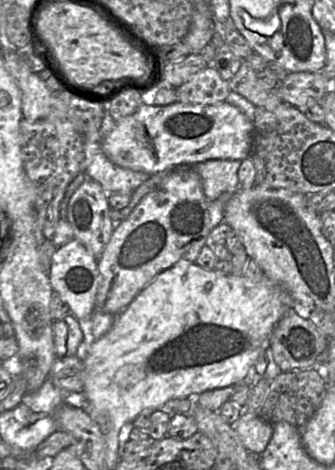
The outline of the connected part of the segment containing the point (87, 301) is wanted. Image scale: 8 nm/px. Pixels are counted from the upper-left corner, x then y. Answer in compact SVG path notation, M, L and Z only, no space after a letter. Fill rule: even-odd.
M74 238L69 243L56 249L51 260L49 278L55 294L60 296L68 305L70 314L80 323L83 332L83 340L75 356L84 361L94 342L91 316L95 311L95 300L99 287L97 257L95 257L83 243Z

